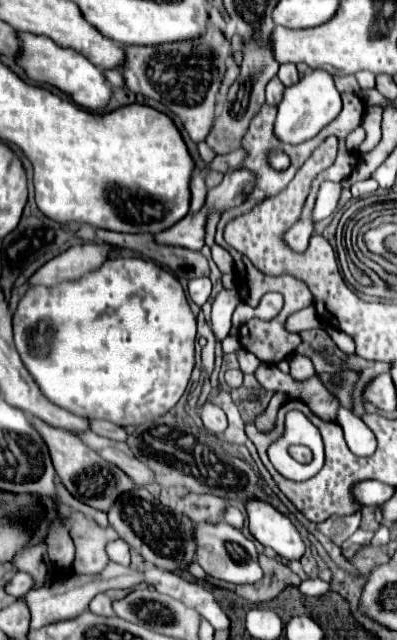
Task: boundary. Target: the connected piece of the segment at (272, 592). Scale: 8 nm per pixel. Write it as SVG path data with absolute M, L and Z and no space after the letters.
M265 554L259 556L261 568L265 572L265 578L259 584L241 584L241 586L231 586L227 582L219 582L209 578L209 582L213 582L215 586L223 586L223 588L231 588L235 590L239 596L243 596L247 602L257 604L257 602L269 602L273 598L277 598L287 586L299 586L301 578L291 572L289 566L283 566L279 560L267 558Z

